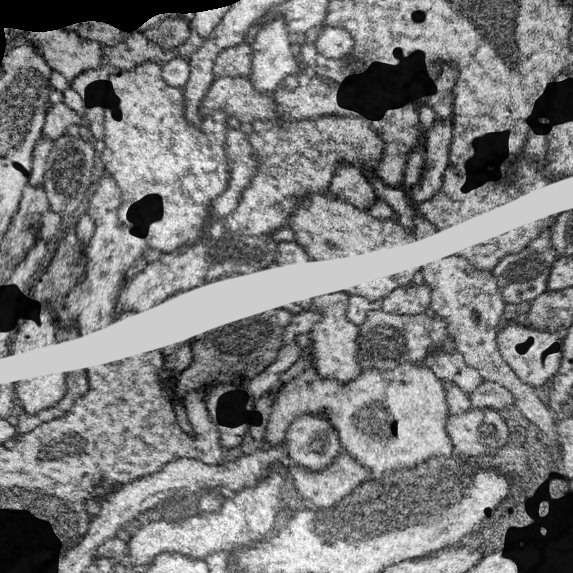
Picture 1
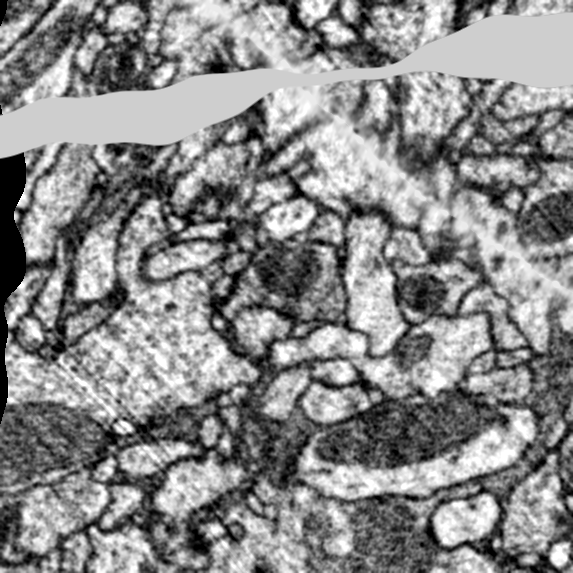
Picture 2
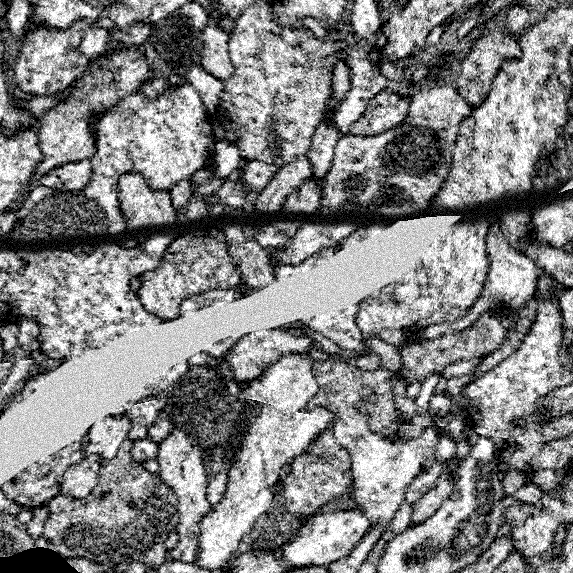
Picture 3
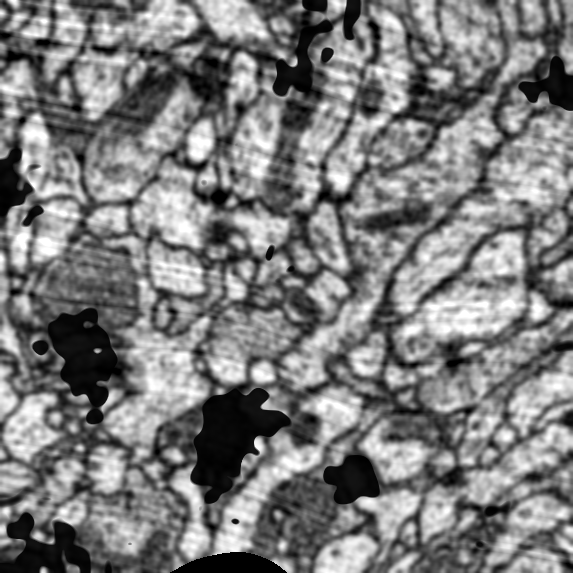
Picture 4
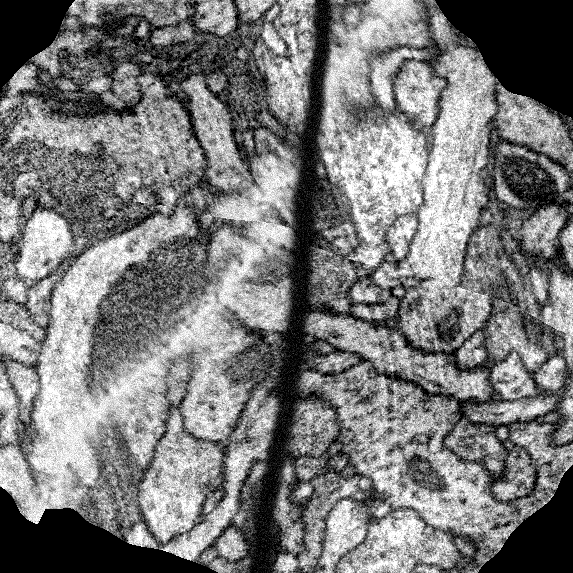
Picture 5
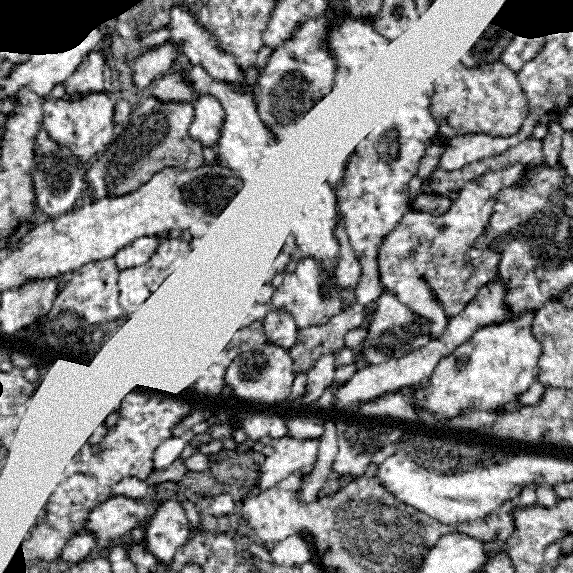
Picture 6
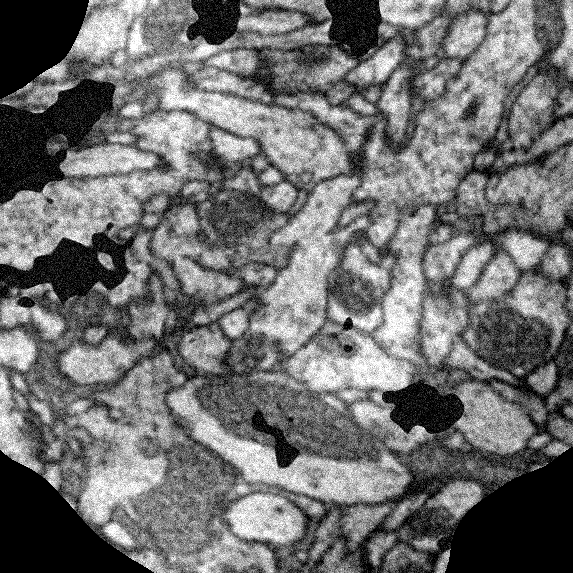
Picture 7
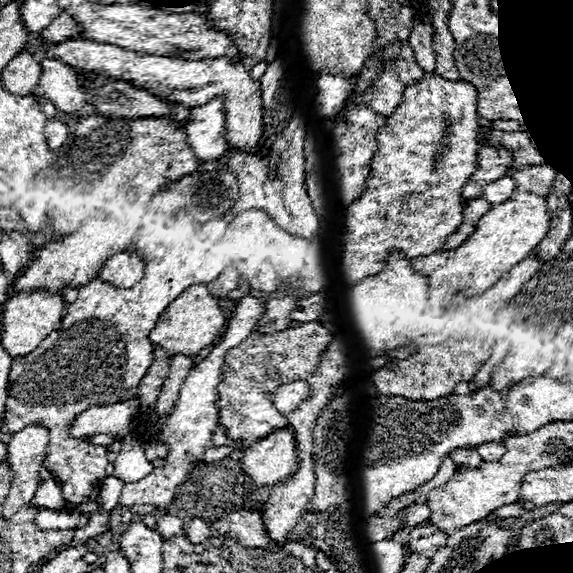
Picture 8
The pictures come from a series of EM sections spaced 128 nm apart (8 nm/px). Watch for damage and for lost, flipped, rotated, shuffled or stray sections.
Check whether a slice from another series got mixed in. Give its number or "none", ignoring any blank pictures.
none

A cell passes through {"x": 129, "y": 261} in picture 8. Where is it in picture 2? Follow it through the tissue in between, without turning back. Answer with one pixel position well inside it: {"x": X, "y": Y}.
{"x": 280, "y": 188}

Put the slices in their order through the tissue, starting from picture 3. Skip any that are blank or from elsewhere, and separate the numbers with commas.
3, 4, 8, 6, 5, 7, 2, 1

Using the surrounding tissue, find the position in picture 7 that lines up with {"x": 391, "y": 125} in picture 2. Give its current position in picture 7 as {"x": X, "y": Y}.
{"x": 392, "y": 170}

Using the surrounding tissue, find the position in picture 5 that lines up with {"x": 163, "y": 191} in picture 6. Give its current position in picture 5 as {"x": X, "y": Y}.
{"x": 445, "y": 272}

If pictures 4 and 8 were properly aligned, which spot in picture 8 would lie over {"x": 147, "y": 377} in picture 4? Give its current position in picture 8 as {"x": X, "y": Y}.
{"x": 156, "y": 444}

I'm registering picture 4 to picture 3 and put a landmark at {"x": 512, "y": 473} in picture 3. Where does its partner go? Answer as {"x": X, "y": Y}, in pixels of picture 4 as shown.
{"x": 504, "y": 495}

